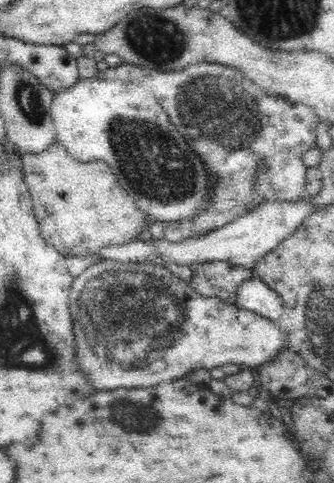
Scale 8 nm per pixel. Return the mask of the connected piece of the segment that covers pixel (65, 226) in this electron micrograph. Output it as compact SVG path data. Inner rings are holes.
M58 141L39 154L22 156L22 179L30 192L34 217L42 239L63 256L86 257L108 245L124 245L138 239L146 227L146 213L118 183L103 161L76 161Z

